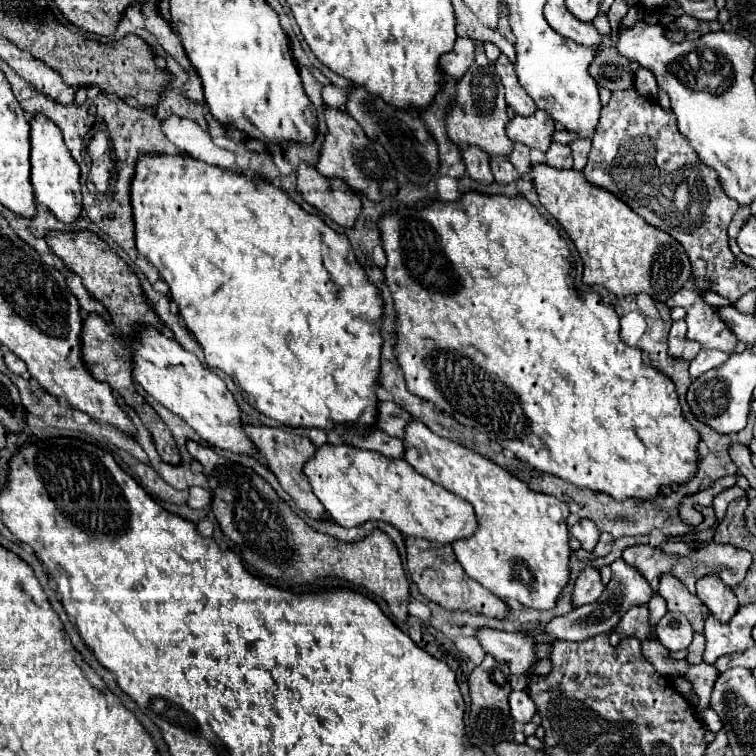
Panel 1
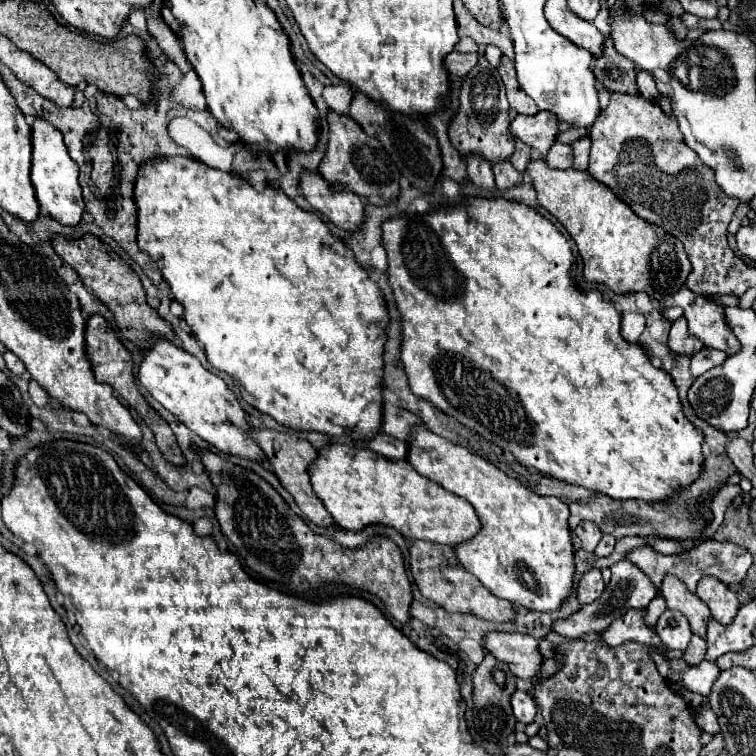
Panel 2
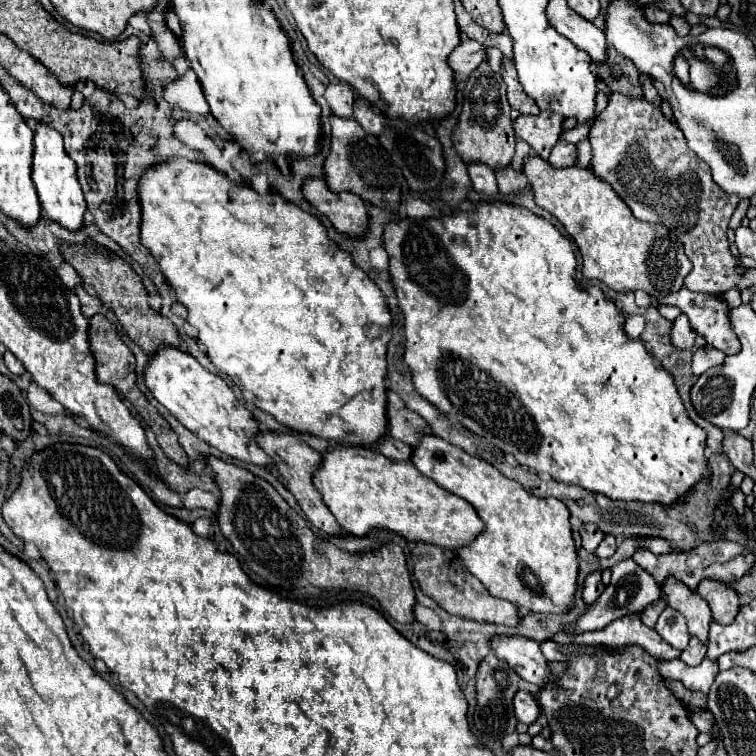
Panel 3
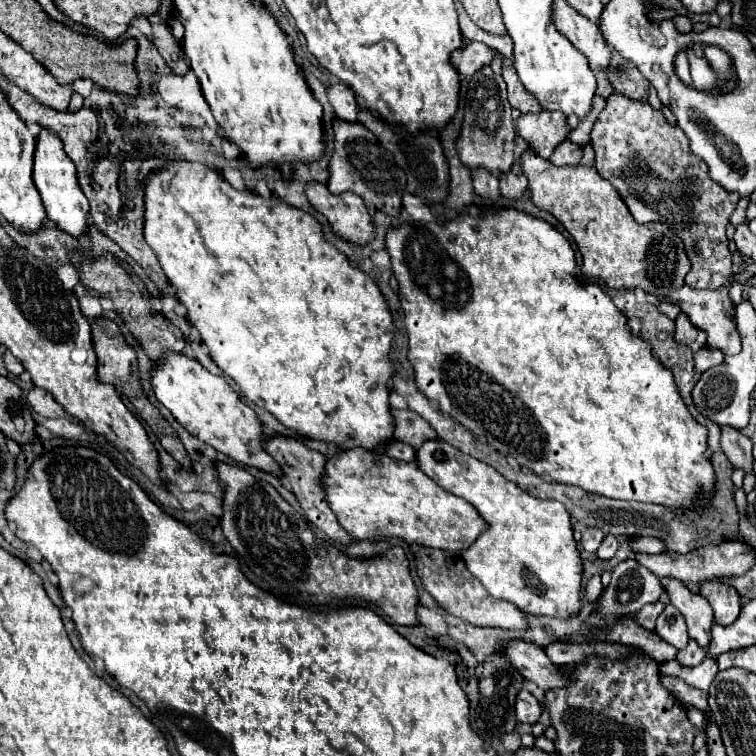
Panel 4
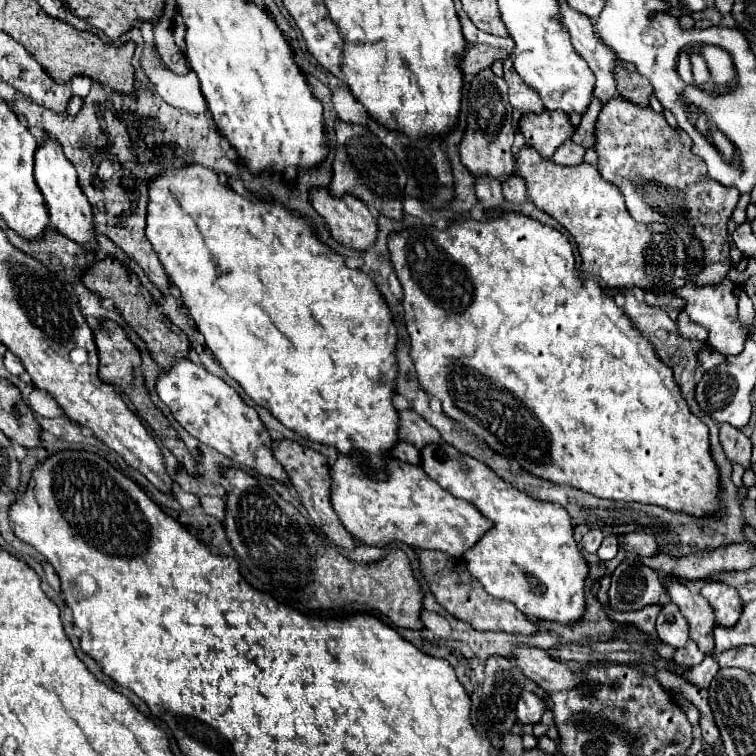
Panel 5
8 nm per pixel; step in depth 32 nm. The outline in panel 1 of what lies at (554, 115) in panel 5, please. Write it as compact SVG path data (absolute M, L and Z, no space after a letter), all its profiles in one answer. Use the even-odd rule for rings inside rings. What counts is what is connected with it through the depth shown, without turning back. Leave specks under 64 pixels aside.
M536 110L532 116L514 116L508 122L506 132L512 142L546 152L554 134L554 120L544 110Z

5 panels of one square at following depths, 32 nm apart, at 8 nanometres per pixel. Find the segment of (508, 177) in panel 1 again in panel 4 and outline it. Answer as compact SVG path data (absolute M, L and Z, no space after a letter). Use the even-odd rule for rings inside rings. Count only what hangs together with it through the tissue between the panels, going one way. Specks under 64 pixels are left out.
M506 172L504 176L498 176L498 180L500 180L500 192L506 198L522 198L528 188L526 176L518 176L514 172Z

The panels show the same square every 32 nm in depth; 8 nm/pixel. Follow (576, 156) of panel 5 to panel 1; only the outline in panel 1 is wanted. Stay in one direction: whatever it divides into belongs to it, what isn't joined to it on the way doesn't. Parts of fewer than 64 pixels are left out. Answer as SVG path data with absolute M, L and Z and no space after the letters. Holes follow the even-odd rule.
M552 144L546 152L546 164L554 168L572 168L572 152L570 146Z

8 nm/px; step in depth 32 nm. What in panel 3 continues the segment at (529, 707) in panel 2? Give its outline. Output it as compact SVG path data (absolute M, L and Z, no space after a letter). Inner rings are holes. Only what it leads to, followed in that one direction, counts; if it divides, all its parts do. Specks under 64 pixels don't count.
M522 690L516 692L514 714L516 714L518 722L524 722L524 724L536 722L536 718L540 716L540 708L538 708L538 702L534 700L534 696L528 694L528 692L522 692Z

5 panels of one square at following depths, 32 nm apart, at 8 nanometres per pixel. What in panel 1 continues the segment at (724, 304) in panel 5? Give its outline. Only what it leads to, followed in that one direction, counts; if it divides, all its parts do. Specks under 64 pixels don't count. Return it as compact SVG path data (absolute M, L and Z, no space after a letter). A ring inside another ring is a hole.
M680 290L665 303L669 308L686 308L688 314L688 340L696 340L706 350L722 350L732 352L738 338L730 332L730 328L720 320L718 310L708 306L702 296L698 296L694 290Z

